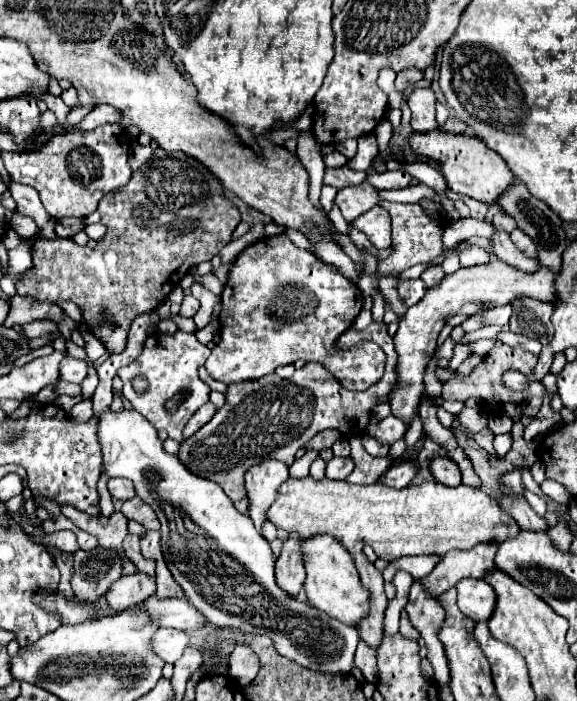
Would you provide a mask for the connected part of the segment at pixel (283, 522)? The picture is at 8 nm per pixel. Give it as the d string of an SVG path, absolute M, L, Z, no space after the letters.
M288 478L280 486L274 504L268 508L268 520L288 534L300 534L300 540L314 534L332 534L352 554L360 582L370 592L370 610L368 618L360 622L360 638L372 648L382 642L382 618L388 600L384 594L382 572L366 560L362 552L364 546L370 546L378 558L396 560L412 554L444 556L450 550L472 550L476 544L488 542L498 546L504 538L520 534L516 520L482 490L462 484L450 488L440 482L422 482L394 490L380 482L370 486L354 486L330 478Z

